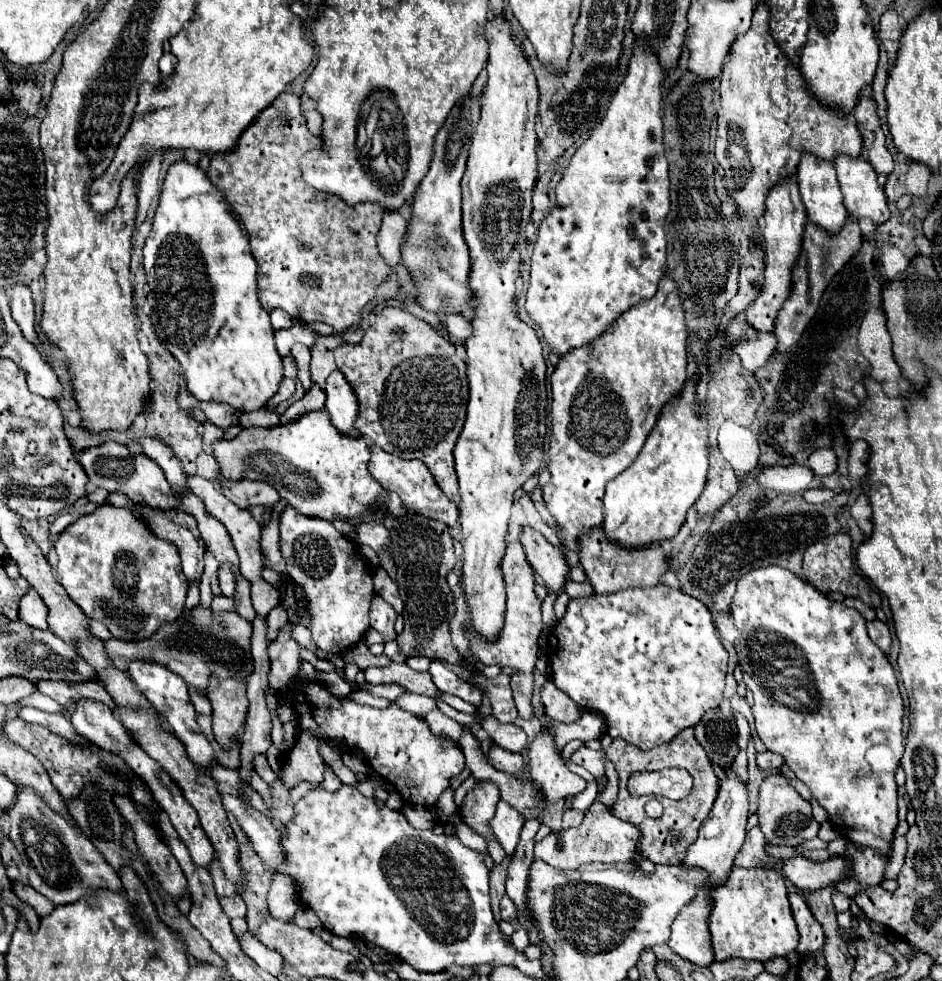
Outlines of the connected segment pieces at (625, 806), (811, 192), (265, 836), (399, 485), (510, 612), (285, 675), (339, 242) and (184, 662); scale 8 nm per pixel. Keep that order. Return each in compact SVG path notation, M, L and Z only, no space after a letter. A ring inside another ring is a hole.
M686 728L684 732L680 732L680 736L676 736L676 740L672 740L672 744L664 744L664 748L652 748L652 752L640 752L640 748L632 748L632 744L628 744L626 740L612 740L612 744L606 750L606 756L614 762L618 778L620 778L618 800L614 802L610 812L616 818L632 822L642 830L642 840L640 840L642 842L642 854L648 856L652 862L656 862L656 864L680 864L688 846L698 836L700 822L712 810L712 804L716 800L716 788L720 788L718 776L714 774L714 768L706 756L704 748L700 748L700 744L694 738L694 730ZM672 766L684 768L690 772L690 776L694 778L692 792L682 800L658 798L664 806L664 814L660 818L648 818L644 814L644 804L648 800L652 800L654 796L632 796L628 792L628 778L634 772L656 772L656 770L664 770L664 768L672 768Z
M804 154L800 160L800 166L798 166L798 188L800 188L800 196L802 196L810 222L814 222L818 228L822 228L828 234L836 234L836 232L840 232L840 228L844 228L848 212L842 204L842 192L840 192L838 180L836 180L836 170L830 162Z
M232 794L222 796L222 802L236 816L242 830L250 836L256 852L266 862L266 866L272 872L276 872L276 866L280 864L280 858L282 858L282 852L280 852L282 846L280 846L280 832L276 830L272 820L266 814L254 810L252 806L240 804L240 800L236 800L236 796Z
M372 444L370 446L368 468L370 468L372 476L380 482L382 488L386 488L388 492L396 492L400 496L400 500L406 508L422 512L428 518L442 520L448 526L458 524L458 506L456 506L456 502L452 498L446 498L444 492L440 492L440 486L436 484L434 476L428 472L428 466L422 460L404 460L404 458L392 456L392 454L384 452L380 446Z
M512 522L510 524L510 536L508 536L508 550L502 560L502 574L506 582L506 596L508 596L508 608L506 608L506 624L500 632L500 638L494 644L484 642L472 628L468 630L468 636L472 638L472 652L474 656L484 662L486 666L498 664L498 666L512 666L520 670L518 674L512 676L512 692L514 692L514 702L518 708L520 718L532 718L532 688L534 688L534 664L538 660L538 636L542 632L542 614L540 614L540 600L534 594L534 576L532 576L532 566L528 564L524 556L524 546L520 544L520 532L522 526Z
M284 624L280 628L278 640L270 644L270 674L268 674L268 680L270 680L270 686L276 692L282 692L286 688L286 682L296 680L300 676L298 668L302 664L302 658L300 658L298 650L300 650L300 644L292 640L290 626Z
M282 92L256 118L256 122L244 130L238 148L228 152L228 156L218 156L224 162L222 172L214 172L218 166L210 166L208 180L212 180L212 184L224 194L230 210L240 218L248 232L252 256L258 262L256 282L260 304L268 312L282 308L294 320L302 320L304 324L324 322L336 332L344 332L362 322L362 308L374 298L380 282L392 272L376 248L376 236L384 212L378 204L370 202L346 206L340 198L308 186L300 176L298 160L314 148L320 148L320 140L306 128L300 98Z
M198 604L192 610L184 610L172 624L162 624L156 630L156 636L150 636L148 640L126 642L120 638L110 638L104 640L104 648L112 664L116 664L116 668L122 672L128 672L128 664L134 660L160 664L180 674L190 688L196 688L202 696L206 696L208 678L212 676L216 676L216 680L234 678L246 682L246 678L252 674L252 654L248 648L250 636L252 624L240 618L236 612L212 612L212 608Z

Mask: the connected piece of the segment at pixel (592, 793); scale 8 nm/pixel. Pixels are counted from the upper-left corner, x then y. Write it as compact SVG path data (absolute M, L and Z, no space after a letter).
M570 766L570 770L574 770L576 774L580 774L580 776L588 782L586 788L584 788L578 796L574 796L574 800L572 800L572 804L570 804L572 810L578 810L578 812L584 814L584 812L594 804L596 794L598 794L598 786L596 786L596 780L592 780L592 776L588 776L588 772L584 772L580 766Z

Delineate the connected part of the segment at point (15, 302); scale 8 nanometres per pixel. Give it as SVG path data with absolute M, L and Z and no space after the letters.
M14 284L10 292L10 306L12 306L12 318L20 324L24 336L40 350L38 336L34 332L34 304L32 304L32 292L26 284Z

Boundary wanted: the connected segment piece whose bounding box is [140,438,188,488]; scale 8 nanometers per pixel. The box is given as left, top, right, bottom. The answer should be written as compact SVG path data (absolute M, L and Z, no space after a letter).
M140 438L140 444L142 444L144 454L166 472L166 480L174 488L188 488L186 486L186 472L182 470L180 460L172 454L172 450L166 444L162 444L156 438Z

